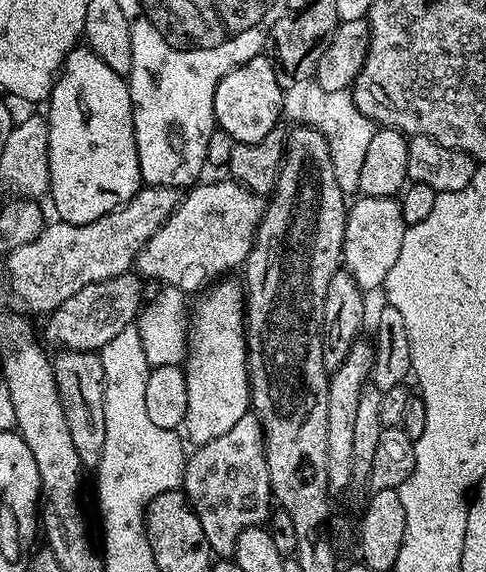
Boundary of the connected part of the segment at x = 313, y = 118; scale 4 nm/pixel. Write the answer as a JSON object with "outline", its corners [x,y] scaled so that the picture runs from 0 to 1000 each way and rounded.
{"outline":[[[648,145],[638,152],[640,156],[621,170],[619,210],[640,226],[650,226],[667,236],[691,316],[700,322],[706,337],[730,339],[739,327],[743,287],[749,285],[751,266],[757,264],[774,220],[733,187],[728,164],[720,156],[667,159]]]}

